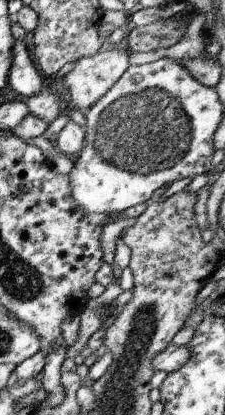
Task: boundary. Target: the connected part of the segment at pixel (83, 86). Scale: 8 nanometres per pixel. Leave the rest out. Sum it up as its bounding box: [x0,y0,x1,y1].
[64,48,128,110]

